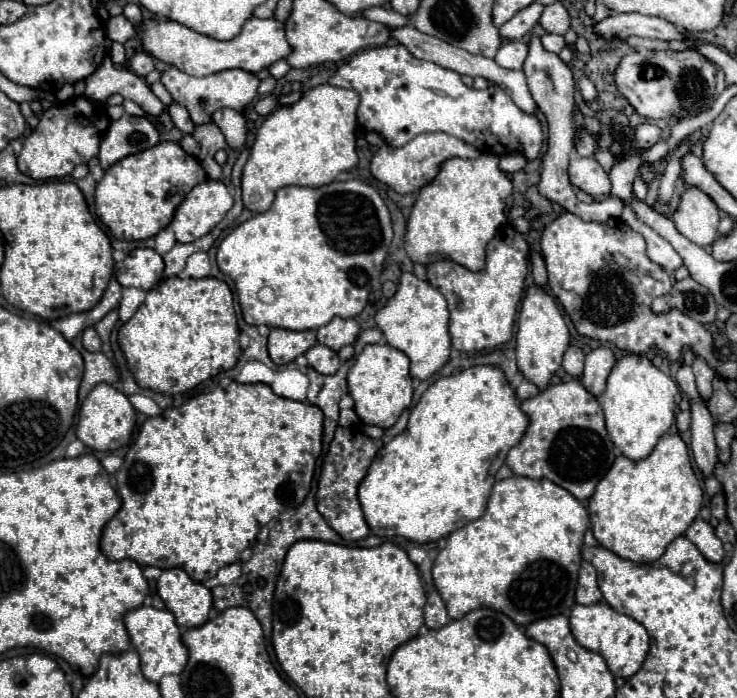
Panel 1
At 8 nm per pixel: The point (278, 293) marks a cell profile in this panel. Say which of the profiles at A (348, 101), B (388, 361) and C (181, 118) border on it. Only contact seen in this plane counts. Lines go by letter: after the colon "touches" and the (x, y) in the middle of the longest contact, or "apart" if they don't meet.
A: touches (294, 185)
B: apart
C: apart

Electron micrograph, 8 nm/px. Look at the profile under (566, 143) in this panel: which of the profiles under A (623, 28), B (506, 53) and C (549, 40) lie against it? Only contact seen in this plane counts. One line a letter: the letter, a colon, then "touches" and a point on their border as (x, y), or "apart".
A: apart
B: touches (526, 55)
C: touches (547, 49)

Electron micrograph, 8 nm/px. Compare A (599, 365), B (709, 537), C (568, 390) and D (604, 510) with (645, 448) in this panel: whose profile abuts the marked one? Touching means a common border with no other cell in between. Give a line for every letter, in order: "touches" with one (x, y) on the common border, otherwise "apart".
A: touches (608, 376)
B: apart
C: touches (605, 425)
D: touches (648, 454)

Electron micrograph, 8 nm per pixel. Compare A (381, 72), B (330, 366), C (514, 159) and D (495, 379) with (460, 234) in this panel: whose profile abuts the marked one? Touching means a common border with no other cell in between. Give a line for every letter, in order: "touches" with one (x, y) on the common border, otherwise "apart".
A: touches (490, 153)
B: apart
C: touches (500, 168)
D: apart

